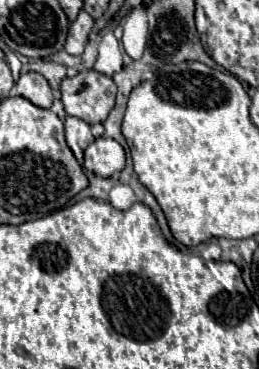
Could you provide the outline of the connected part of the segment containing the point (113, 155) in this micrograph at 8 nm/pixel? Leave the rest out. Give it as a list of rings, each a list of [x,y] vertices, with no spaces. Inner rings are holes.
[[[109,137],[95,139],[85,149],[85,169],[93,171],[99,177],[111,177],[125,167],[125,151],[123,147]]]

